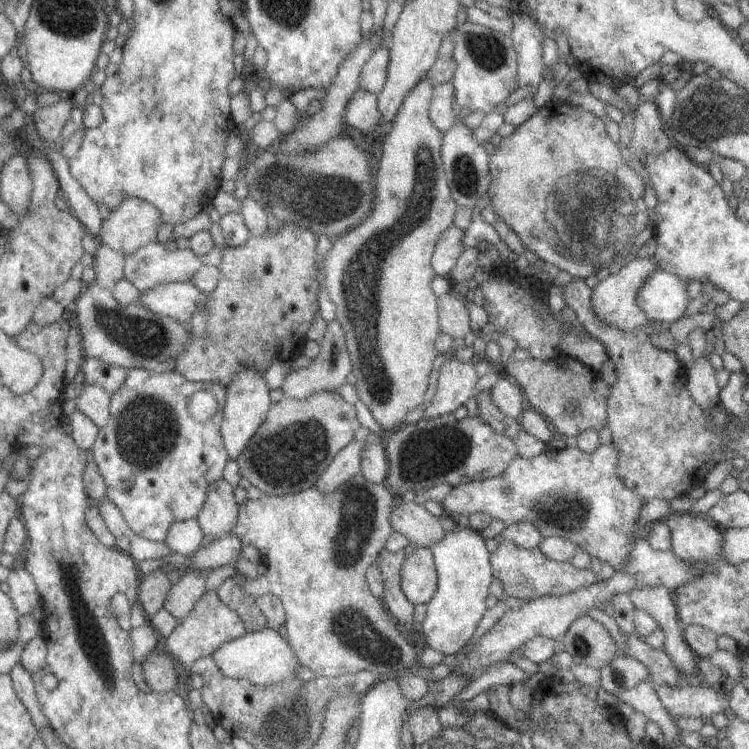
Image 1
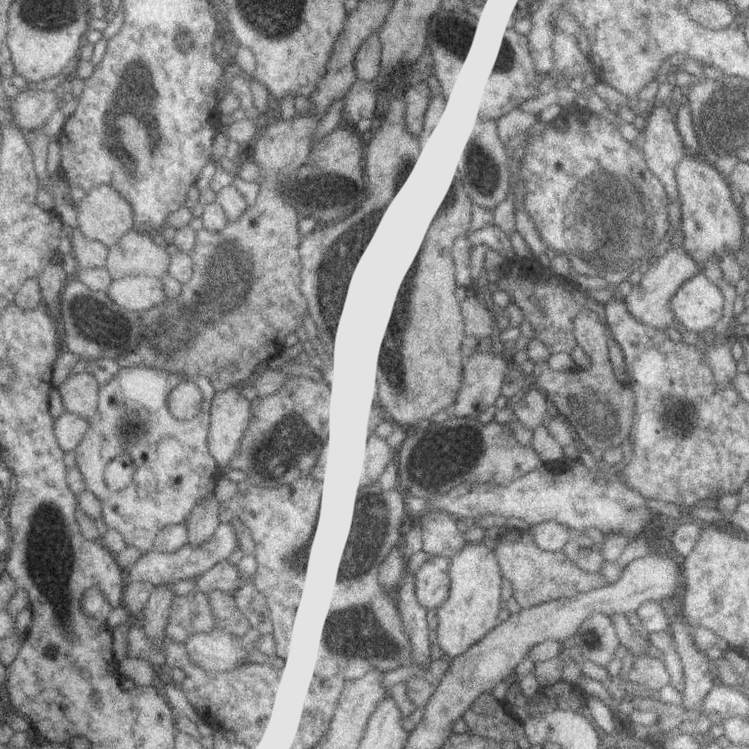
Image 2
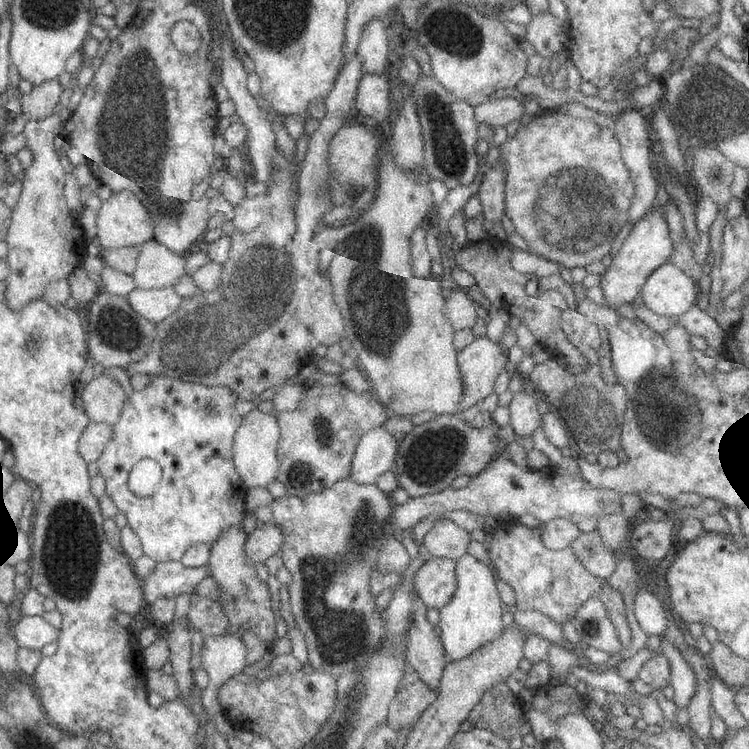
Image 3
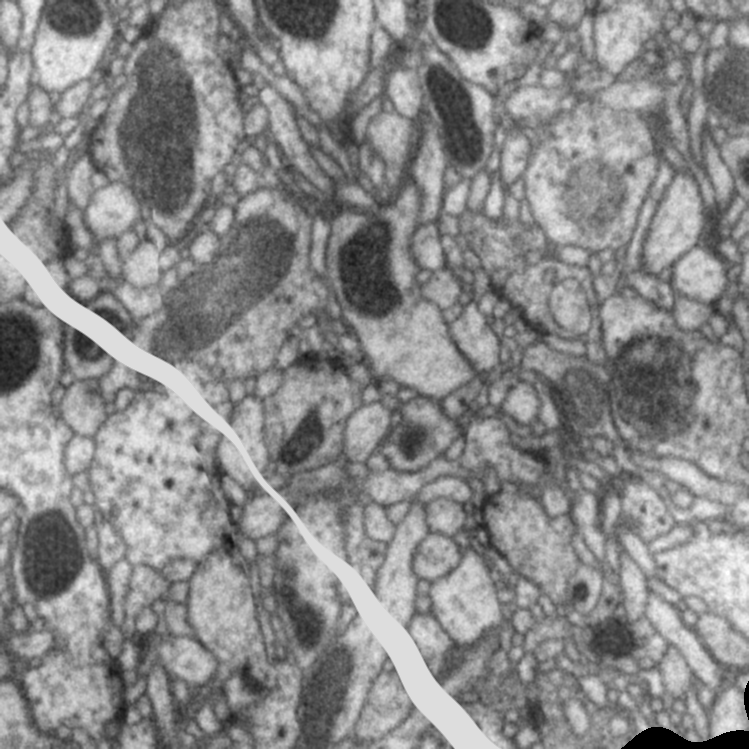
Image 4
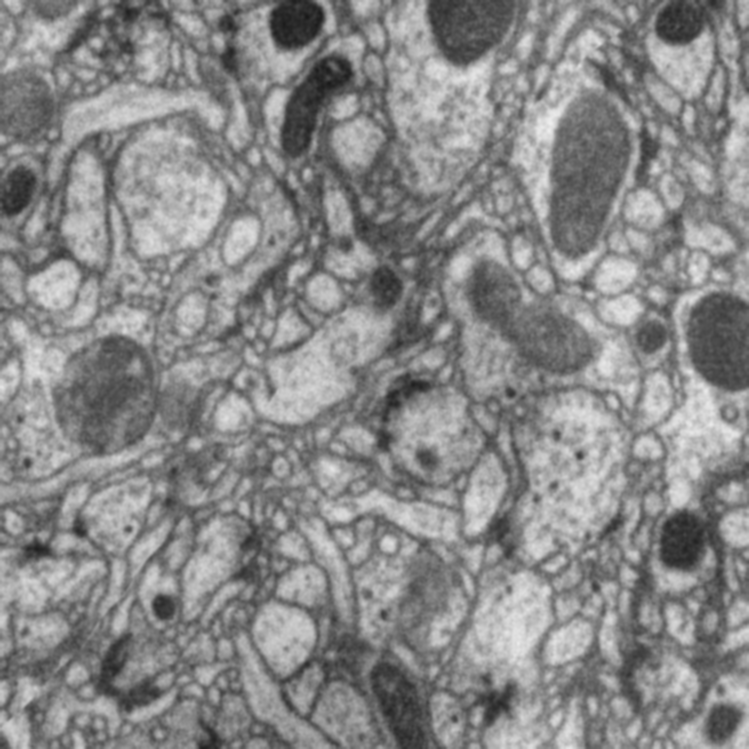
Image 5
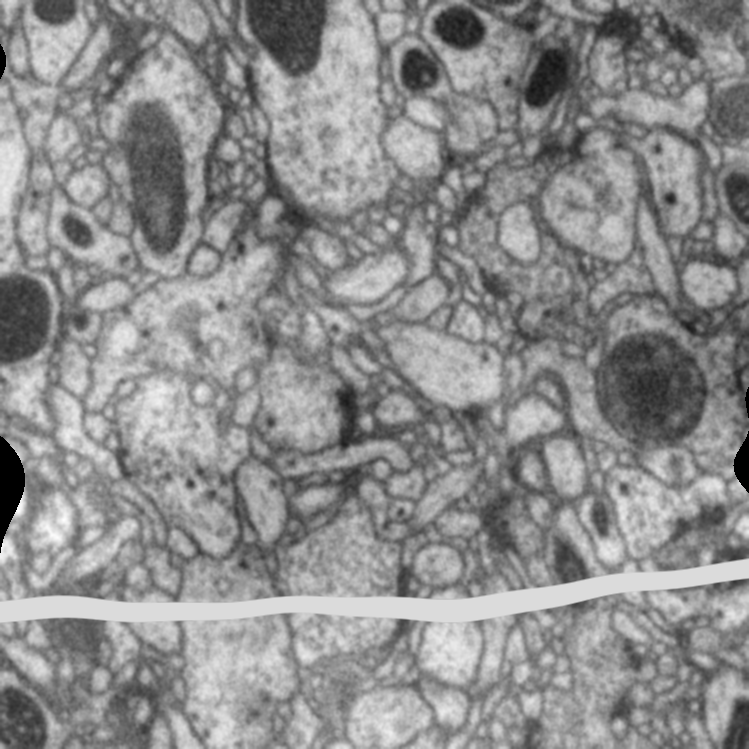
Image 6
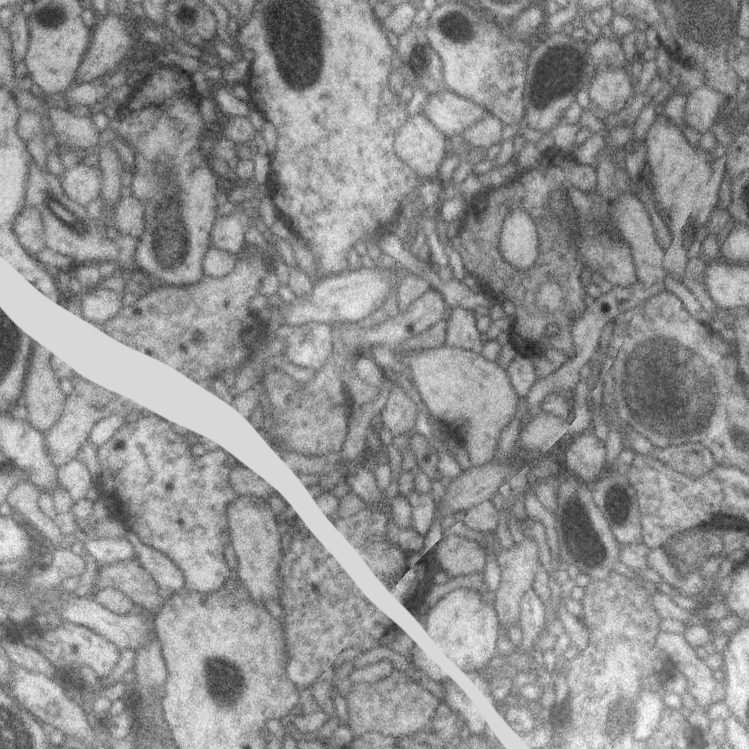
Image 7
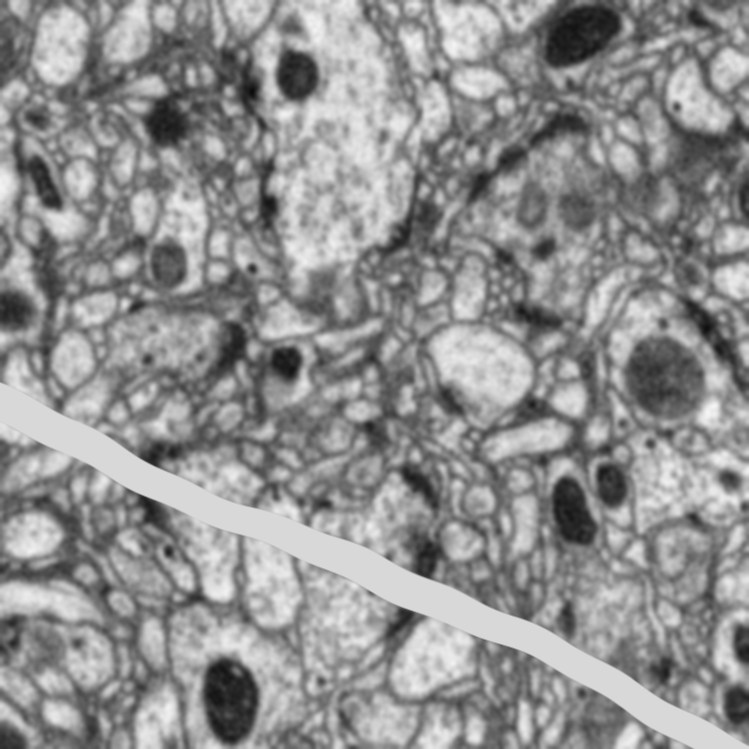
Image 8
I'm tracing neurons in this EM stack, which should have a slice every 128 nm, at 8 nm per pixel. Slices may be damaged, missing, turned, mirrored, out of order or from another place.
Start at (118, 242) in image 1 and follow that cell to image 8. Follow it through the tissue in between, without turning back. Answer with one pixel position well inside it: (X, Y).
(82, 177)

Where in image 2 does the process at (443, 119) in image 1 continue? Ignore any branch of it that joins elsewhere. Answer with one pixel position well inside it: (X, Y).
(417, 97)

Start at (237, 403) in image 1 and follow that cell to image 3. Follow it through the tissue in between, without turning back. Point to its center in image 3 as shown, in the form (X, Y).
(257, 448)

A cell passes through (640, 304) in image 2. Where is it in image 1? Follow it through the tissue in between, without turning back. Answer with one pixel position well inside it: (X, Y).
(613, 301)

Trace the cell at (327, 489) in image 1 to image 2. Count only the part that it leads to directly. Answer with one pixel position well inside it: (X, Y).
(371, 461)

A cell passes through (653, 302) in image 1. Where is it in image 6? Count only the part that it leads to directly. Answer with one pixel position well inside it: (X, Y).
(708, 287)

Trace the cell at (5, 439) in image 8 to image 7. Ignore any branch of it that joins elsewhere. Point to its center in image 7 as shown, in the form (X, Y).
(25, 448)

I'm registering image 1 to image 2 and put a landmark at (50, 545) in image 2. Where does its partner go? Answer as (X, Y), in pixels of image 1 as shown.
(63, 549)

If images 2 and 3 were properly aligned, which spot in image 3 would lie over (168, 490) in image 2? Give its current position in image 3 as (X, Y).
(195, 499)

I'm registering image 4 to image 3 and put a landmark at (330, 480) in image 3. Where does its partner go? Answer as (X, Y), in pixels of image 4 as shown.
(315, 463)

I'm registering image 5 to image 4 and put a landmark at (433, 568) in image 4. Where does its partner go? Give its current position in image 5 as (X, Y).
(311, 598)

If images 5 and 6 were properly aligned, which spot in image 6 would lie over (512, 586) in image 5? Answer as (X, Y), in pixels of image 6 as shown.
(225, 568)

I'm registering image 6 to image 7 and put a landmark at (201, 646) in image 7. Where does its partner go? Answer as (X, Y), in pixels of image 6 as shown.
(218, 635)

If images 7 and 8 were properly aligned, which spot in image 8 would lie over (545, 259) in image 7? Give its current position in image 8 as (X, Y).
(556, 230)

